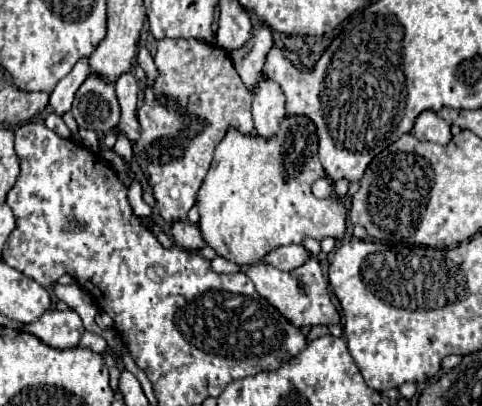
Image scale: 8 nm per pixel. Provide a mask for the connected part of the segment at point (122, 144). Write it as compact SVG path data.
M118 133L117 141L113 149L127 162L127 164L129 164L129 166L131 166L133 157L132 142L122 133Z

